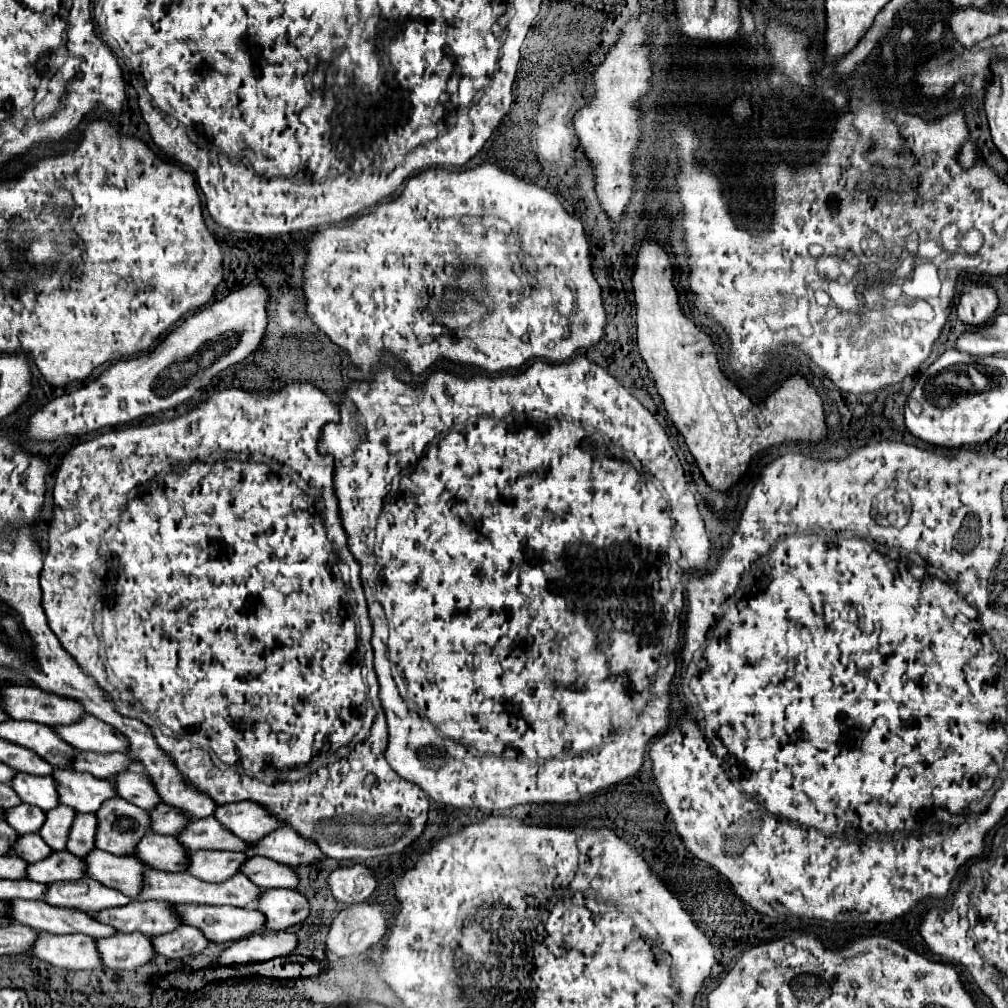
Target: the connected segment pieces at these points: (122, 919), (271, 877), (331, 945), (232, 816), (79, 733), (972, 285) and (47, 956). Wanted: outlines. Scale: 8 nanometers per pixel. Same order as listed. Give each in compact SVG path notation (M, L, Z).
M131 901L117 909L103 909L101 913L93 913L95 921L111 925L121 933L145 933L145 935L161 935L179 927L179 919L171 909L171 903L161 901Z
M251 857L241 865L243 875L247 875L257 887L269 889L269 887L289 887L295 889L299 879L295 871L287 865L277 865L275 861L269 861L267 857Z
M359 903L345 907L329 927L327 951L339 957L367 951L385 935L385 919L387 913L379 905Z
M253 801L221 805L215 809L213 817L245 843L259 841L273 829L281 827L281 823L277 819L273 819L261 805L257 805Z
M81 717L77 723L71 725L59 725L53 727L55 733L69 745L73 745L79 751L95 751L95 753L125 753L129 747L127 739L105 725L103 721L97 721L95 717Z
M965 281L963 295L957 305L957 315L965 325L977 329L989 325L991 317L997 311L997 305L999 301L993 287L989 287L987 283Z
M43 933L27 951L29 957L61 969L95 969L101 967L95 939L87 935L49 935Z

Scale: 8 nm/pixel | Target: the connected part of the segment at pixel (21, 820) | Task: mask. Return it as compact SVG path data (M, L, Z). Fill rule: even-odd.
M21 803L13 809L5 811L5 821L19 833L37 833L45 823L45 813L33 805Z

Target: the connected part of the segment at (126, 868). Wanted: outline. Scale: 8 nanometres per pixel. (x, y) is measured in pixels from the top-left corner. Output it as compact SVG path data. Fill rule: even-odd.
M93 849L89 857L83 857L85 861L85 875L101 881L109 889L117 889L125 893L127 897L135 899L141 893L141 877L145 871L145 865L137 861L135 857L117 857L99 849Z

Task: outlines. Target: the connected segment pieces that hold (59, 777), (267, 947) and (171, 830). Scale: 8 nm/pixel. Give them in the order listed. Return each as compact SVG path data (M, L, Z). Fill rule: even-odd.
M55 769L51 777L57 781L59 803L77 813L95 813L109 797L117 797L115 785L109 779L97 779L89 773Z
M253 933L243 937L223 949L217 955L217 965L233 965L233 963L263 963L275 957L283 957L293 953L297 947L297 937L293 933Z
M165 803L155 805L149 811L149 817L151 817L151 825L149 825L151 831L159 833L159 835L175 835L189 823L187 817L183 817L181 813L177 813L177 809L173 809Z

